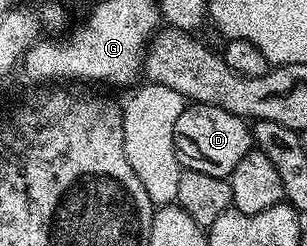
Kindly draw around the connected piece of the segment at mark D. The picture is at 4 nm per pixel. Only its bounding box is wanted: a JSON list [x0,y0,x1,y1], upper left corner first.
[173,105,253,179]

